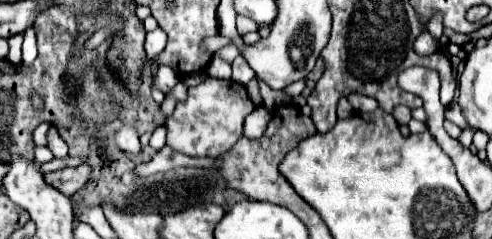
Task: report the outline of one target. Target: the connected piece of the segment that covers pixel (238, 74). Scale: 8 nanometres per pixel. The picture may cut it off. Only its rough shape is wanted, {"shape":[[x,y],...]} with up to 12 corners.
{"shape":[[242,56],[232,62],[232,80],[246,86],[256,74]]}

